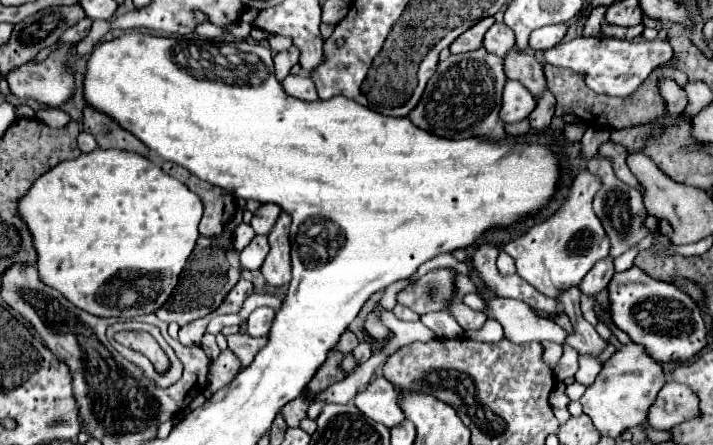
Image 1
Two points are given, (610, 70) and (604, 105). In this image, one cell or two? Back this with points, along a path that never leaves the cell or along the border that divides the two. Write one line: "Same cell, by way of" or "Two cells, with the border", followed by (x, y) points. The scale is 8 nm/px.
Two cells, with the border (582, 72), (585, 75), (587, 86), (592, 91), (597, 92), (597, 94), (624, 98), (633, 94), (635, 90)

